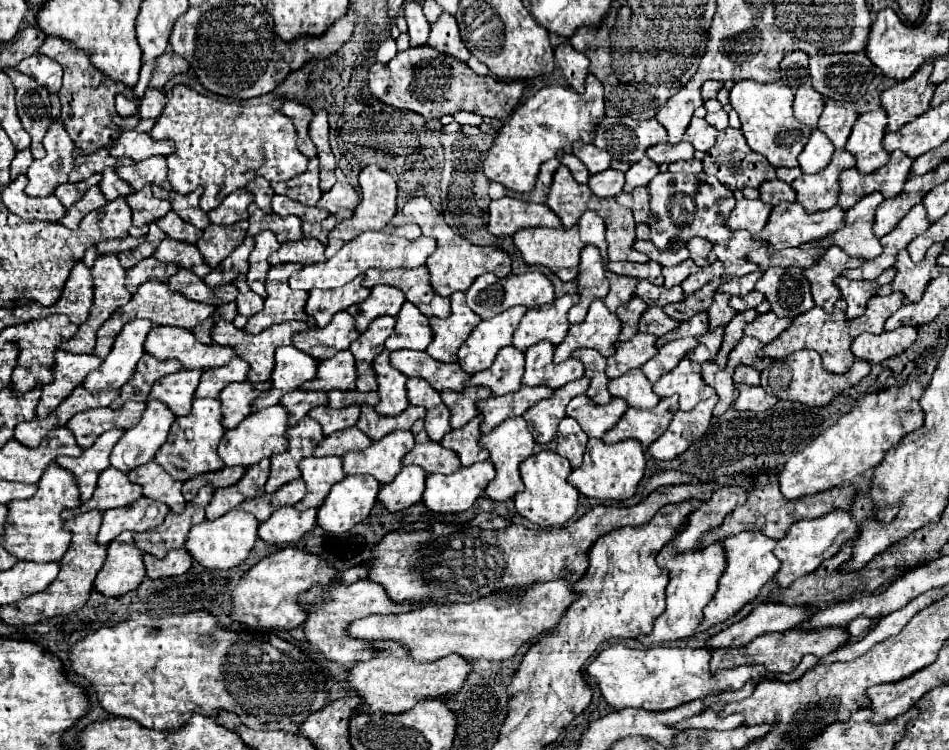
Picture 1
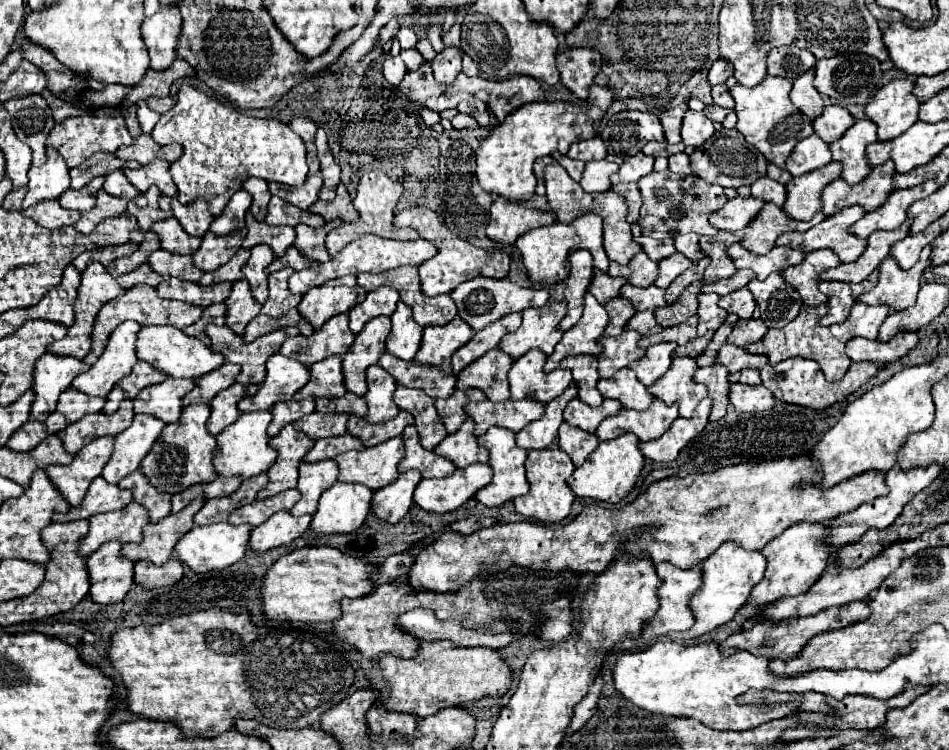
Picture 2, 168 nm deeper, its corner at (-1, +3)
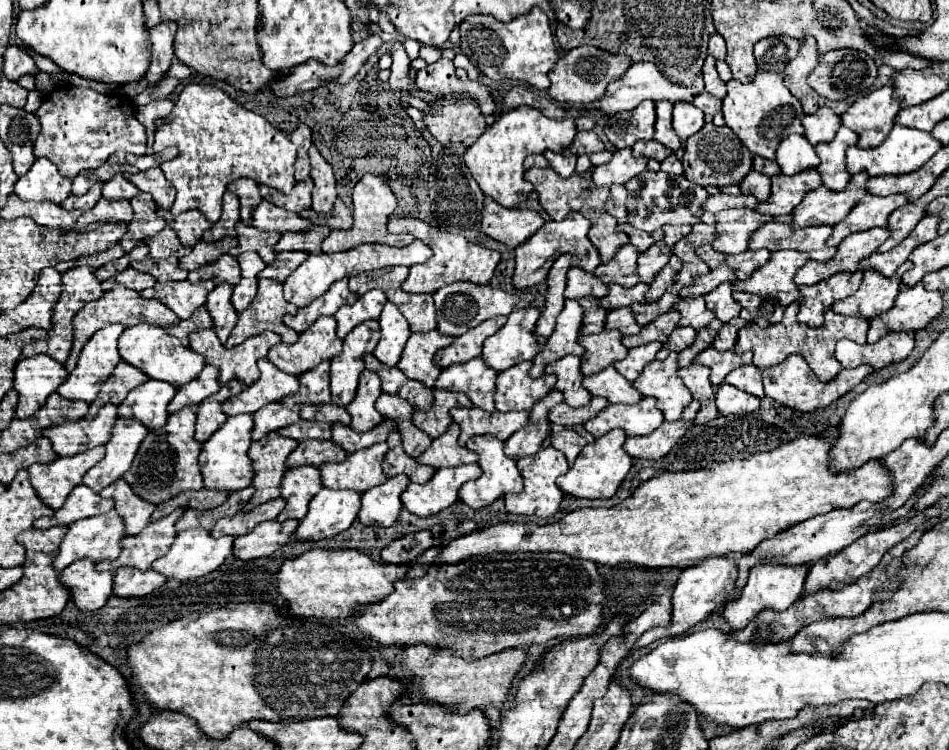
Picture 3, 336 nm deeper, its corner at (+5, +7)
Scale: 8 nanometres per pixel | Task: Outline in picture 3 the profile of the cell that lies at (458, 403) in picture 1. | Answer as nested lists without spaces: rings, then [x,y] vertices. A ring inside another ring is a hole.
[[[431,406],[429,410],[415,410],[413,422],[423,432],[427,432],[431,438],[439,438],[441,434],[445,434],[445,430],[453,422],[453,418],[449,414],[449,408],[445,408],[445,406]]]

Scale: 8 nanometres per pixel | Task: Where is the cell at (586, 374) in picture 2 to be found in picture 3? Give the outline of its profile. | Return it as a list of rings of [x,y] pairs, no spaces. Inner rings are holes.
[[[565,356],[551,362],[545,368],[545,374],[557,374],[555,388],[565,394],[565,402],[573,408],[585,406],[591,400],[589,390],[583,388],[583,374],[581,374],[581,358]]]

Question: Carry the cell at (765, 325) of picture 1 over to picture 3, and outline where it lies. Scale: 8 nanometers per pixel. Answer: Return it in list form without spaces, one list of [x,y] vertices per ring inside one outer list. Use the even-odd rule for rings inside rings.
[[[733,318],[731,322],[727,322],[727,324],[721,328],[721,332],[717,334],[717,338],[715,338],[715,342],[713,342],[713,348],[721,350],[721,352],[733,350],[737,332],[739,332],[741,328],[745,328],[745,326],[749,326],[749,324],[751,324],[751,322],[747,322],[747,320],[743,320],[743,318]]]

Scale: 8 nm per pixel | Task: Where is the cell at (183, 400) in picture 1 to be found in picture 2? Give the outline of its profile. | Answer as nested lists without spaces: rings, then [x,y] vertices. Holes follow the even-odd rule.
[[[167,378],[161,384],[147,386],[143,392],[139,392],[133,400],[135,414],[151,414],[165,424],[173,424],[181,416],[181,398],[191,392],[195,386],[195,380],[179,380],[179,378]]]

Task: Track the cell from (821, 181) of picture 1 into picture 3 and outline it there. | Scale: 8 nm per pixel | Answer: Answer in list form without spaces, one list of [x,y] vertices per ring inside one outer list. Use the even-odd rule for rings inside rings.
[[[809,168],[805,172],[799,172],[795,176],[773,176],[771,178],[771,198],[767,202],[757,204],[757,212],[767,216],[783,216],[791,214],[795,206],[801,202],[801,198],[809,192],[819,188],[821,174],[817,174],[815,168]]]

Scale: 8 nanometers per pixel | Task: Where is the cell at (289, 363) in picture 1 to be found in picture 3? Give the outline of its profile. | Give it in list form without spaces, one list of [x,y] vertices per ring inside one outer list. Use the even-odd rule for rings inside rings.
[[[261,358],[257,362],[261,376],[257,382],[247,386],[241,394],[229,398],[223,402],[223,412],[227,416],[237,416],[237,414],[253,414],[259,408],[279,402],[289,394],[295,394],[299,390],[299,380],[297,376],[291,376],[277,366],[273,366],[267,358]]]

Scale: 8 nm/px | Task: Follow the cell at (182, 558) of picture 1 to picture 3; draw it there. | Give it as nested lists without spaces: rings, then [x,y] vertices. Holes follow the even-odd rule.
[[[119,568],[115,572],[115,586],[113,594],[131,598],[131,596],[145,596],[153,590],[157,590],[167,578],[163,574],[153,572],[151,568],[141,572],[137,568]]]

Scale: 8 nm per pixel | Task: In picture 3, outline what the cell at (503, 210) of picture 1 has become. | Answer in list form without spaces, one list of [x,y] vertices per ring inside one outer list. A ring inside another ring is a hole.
[[[489,202],[483,208],[481,232],[497,242],[507,244],[509,248],[517,248],[531,234],[535,234],[543,224],[545,220],[535,210],[505,208],[497,202]]]

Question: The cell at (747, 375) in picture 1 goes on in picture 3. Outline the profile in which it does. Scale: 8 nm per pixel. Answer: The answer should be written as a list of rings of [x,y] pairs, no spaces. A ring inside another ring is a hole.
[[[747,364],[747,366],[739,366],[737,370],[729,372],[725,378],[727,384],[733,384],[739,390],[745,390],[749,394],[755,394],[759,398],[763,398],[763,384],[761,384],[761,368]]]

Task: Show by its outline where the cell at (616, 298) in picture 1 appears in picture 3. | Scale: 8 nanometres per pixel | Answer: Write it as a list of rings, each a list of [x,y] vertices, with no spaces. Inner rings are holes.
[[[573,268],[567,272],[567,290],[565,290],[565,298],[585,298],[585,296],[595,296],[595,298],[603,298],[607,296],[607,284],[603,284],[599,278],[595,278],[595,274],[585,272],[581,268]]]

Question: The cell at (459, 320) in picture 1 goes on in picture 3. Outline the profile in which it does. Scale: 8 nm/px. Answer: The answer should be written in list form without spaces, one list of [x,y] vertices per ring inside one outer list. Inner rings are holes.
[[[439,330],[433,332],[425,332],[425,334],[411,334],[411,338],[405,344],[405,350],[401,354],[401,360],[397,364],[397,368],[413,378],[423,382],[425,386],[433,386],[437,376],[441,374],[441,368],[433,362],[433,356],[439,348],[449,346],[455,338],[453,336],[445,336]]]

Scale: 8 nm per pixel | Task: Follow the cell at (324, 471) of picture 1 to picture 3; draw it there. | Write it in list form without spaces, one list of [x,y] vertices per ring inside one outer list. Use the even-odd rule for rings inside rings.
[[[299,466],[293,470],[287,470],[283,484],[281,484],[281,496],[287,500],[285,510],[277,516],[279,522],[287,518],[301,520],[307,514],[309,500],[323,488],[321,484],[321,472],[317,466]]]

